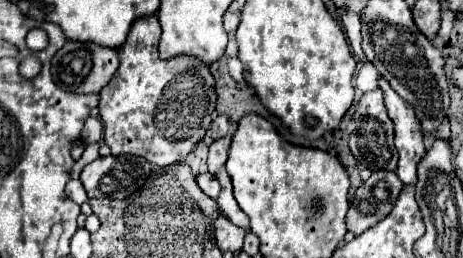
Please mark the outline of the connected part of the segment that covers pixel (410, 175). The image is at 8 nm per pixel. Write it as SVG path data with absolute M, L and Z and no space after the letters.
M384 78L378 80L378 88L384 92L384 104L396 130L396 148L400 152L396 174L404 184L416 184L416 166L422 154L426 154L420 122L414 116L412 106L406 100L398 98L398 94Z

